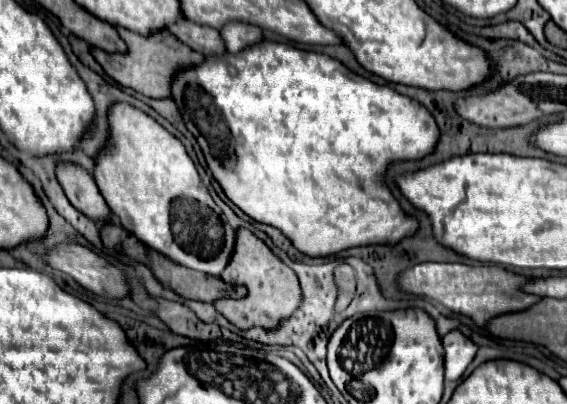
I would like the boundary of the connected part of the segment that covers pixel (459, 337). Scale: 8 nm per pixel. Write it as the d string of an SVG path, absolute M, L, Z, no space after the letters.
M452 330L442 338L446 350L446 380L458 380L474 360L478 346L460 330Z

